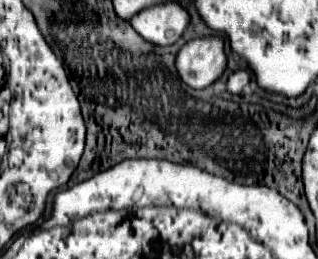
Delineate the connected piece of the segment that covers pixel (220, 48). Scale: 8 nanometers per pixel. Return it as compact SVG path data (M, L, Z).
M221 34L189 40L177 54L177 70L181 80L191 88L207 88L227 66L225 38Z

